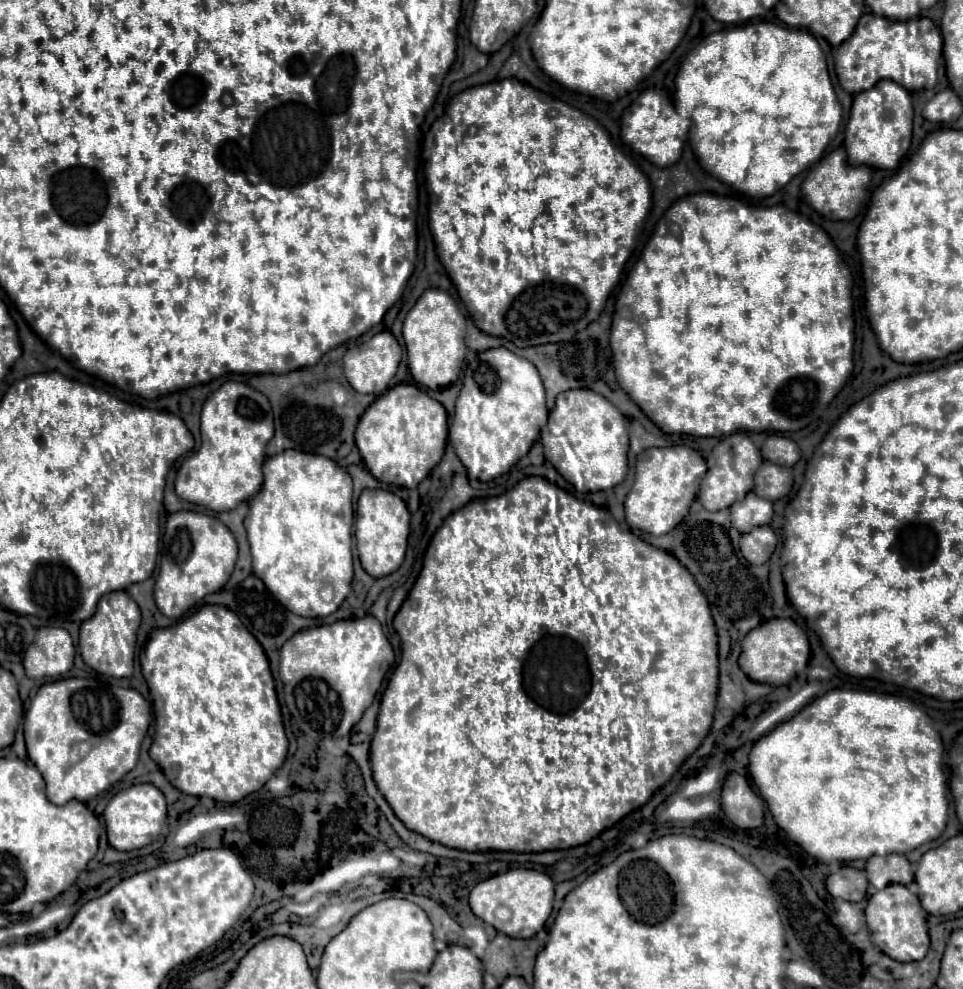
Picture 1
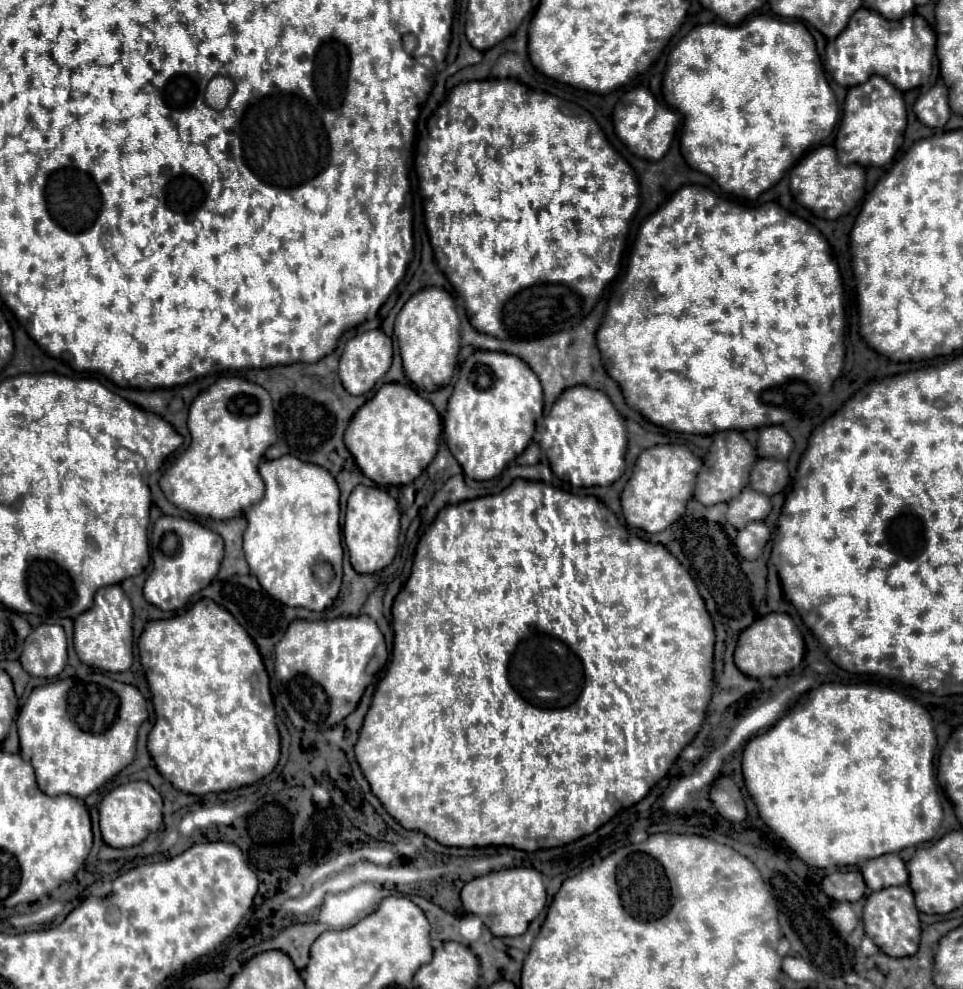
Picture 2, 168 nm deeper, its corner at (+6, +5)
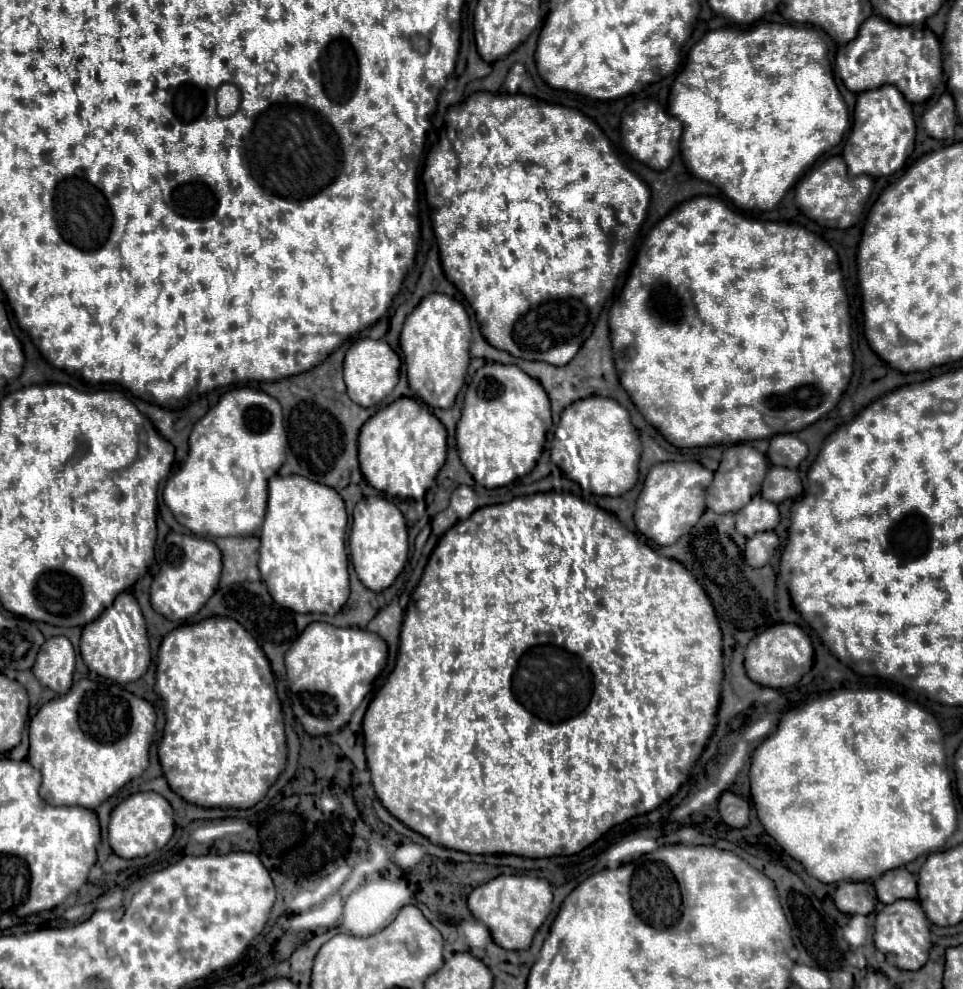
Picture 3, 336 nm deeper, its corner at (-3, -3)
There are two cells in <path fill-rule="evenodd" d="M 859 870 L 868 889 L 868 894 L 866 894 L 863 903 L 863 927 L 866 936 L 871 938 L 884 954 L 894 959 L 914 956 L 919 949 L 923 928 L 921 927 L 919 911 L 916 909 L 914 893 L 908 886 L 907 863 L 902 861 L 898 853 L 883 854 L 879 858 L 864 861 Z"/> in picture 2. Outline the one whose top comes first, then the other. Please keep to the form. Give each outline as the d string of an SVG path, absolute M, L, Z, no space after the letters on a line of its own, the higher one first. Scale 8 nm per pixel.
M898 853L883 854L879 858L864 861L859 870L868 892L909 884L907 863L902 861Z
M908 885L892 886L866 894L863 903L863 927L866 936L871 938L877 948L894 959L901 959L917 954L921 941L919 911L915 897Z

